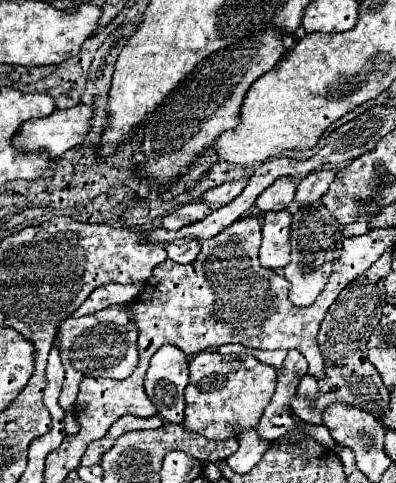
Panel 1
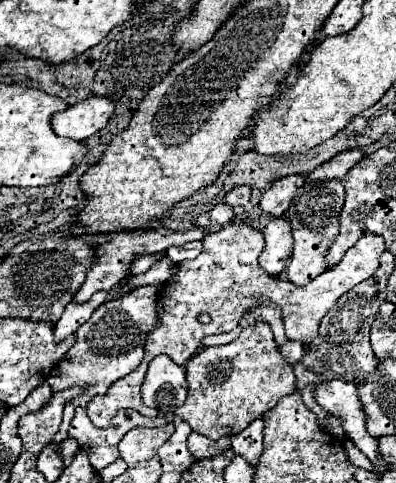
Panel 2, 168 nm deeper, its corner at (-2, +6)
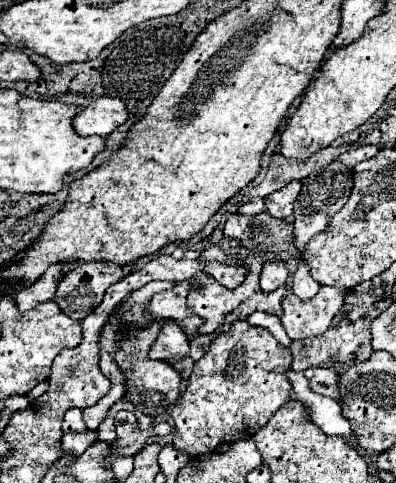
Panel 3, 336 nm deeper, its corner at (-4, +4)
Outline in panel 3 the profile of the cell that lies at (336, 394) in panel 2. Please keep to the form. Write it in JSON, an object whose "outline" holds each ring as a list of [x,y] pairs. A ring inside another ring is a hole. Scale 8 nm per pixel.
{"outline":[[[310,367],[304,371],[304,375],[310,381],[310,387],[314,393],[330,395],[332,399],[338,399],[338,373],[334,369],[322,369],[322,367]]]}

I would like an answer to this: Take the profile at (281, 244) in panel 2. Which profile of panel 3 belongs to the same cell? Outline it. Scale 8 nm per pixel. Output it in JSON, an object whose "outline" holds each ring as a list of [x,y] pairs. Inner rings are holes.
{"outline":[[[268,261],[264,263],[262,275],[260,275],[260,289],[262,293],[270,293],[284,285],[288,279],[288,267],[284,261]]]}

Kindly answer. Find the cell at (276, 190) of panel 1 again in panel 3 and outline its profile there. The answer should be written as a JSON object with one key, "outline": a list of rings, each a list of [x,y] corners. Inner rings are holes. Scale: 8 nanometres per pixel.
{"outline":[[[290,181],[280,191],[274,191],[272,195],[266,197],[266,211],[278,219],[290,217],[294,211],[294,201],[296,201],[300,189],[302,189],[300,181]]]}

